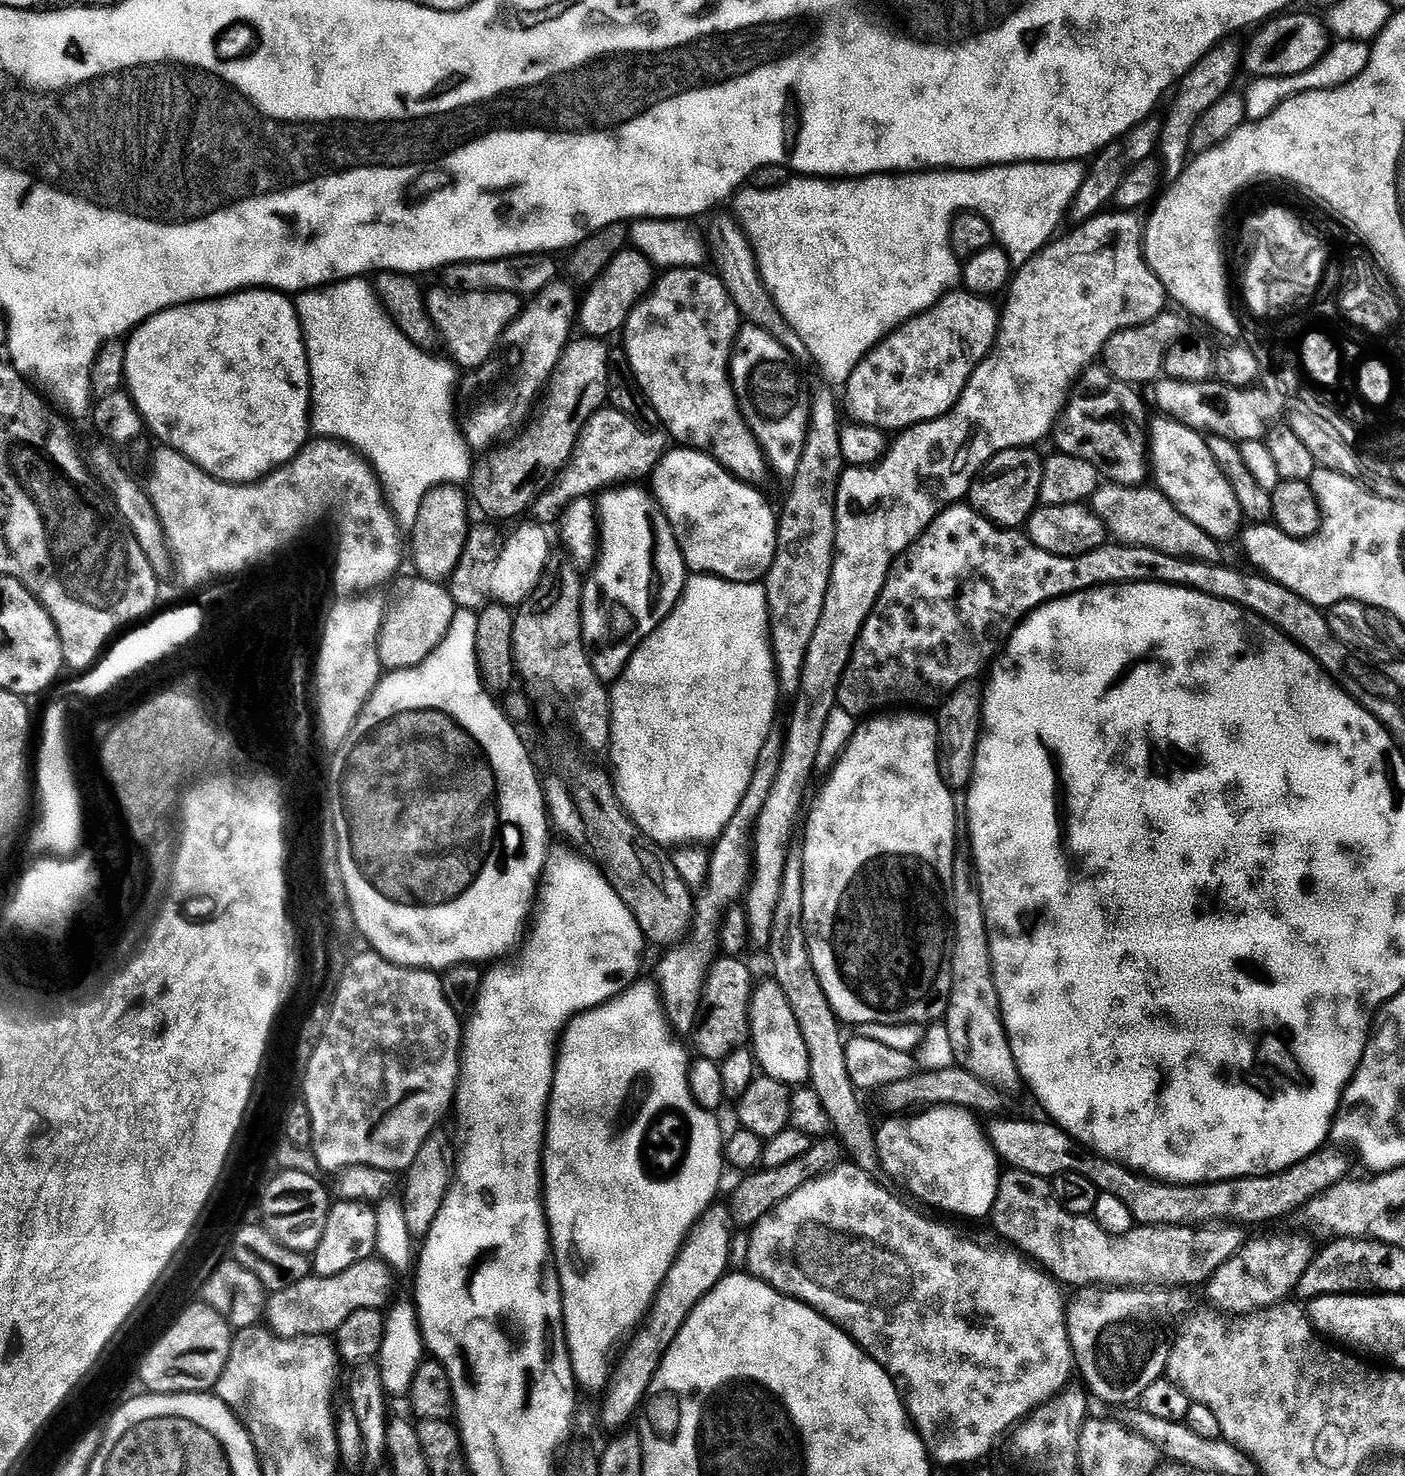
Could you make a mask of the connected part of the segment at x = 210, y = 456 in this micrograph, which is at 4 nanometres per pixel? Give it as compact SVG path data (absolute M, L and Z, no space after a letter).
M254 288L210 300L198 300L191 304L177 304L167 308L165 312L151 316L126 340L126 388L138 410L144 415L147 431L153 432L161 440L161 445L173 448L188 460L193 460L202 471L231 484L250 484L264 479L269 472L275 472L277 468L289 464L310 440L312 371L308 365L308 347L304 344L304 327L300 324L300 315L296 312L293 297L283 296L284 294L280 290Z

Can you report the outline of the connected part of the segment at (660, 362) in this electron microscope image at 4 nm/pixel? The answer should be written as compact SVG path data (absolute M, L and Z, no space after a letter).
M670 268L661 275L664 276L661 280L659 277L653 283L652 291L637 304L622 329L624 352L636 375L639 391L652 405L663 427L675 439L677 436L681 445L703 446L729 471L748 478L751 472L759 470L760 464L762 468L762 453L752 427L740 410L730 375L732 349L742 327L742 317L716 272L703 272L702 268Z

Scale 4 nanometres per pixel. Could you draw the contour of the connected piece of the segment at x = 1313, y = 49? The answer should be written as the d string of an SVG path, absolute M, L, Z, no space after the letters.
M1296 11L1277 14L1261 23L1251 33L1252 41L1248 45L1245 43L1242 48L1242 68L1244 72L1249 72L1249 77L1279 78L1302 74L1314 67L1328 53L1330 32L1325 21L1321 17L1319 20L1318 17L1311 16L1308 12Z

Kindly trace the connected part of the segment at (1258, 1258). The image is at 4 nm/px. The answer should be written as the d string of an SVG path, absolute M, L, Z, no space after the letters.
M1276 1236L1273 1240L1249 1239L1240 1252L1234 1254L1206 1281L1208 1288L1208 1300L1213 1304L1215 1311L1227 1314L1229 1317L1249 1316L1252 1312L1261 1312L1263 1308L1269 1308L1275 1304L1287 1301L1291 1292L1295 1293L1300 1286L1302 1274L1312 1261L1313 1253L1308 1252L1304 1244L1296 1244L1292 1236Z

